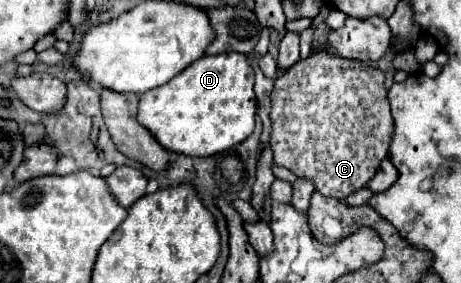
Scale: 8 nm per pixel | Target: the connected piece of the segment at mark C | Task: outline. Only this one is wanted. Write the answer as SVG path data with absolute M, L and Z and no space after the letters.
M322 48L312 52L308 58L298 60L292 68L274 80L270 102L270 148L274 152L274 164L292 170L302 180L310 180L324 196L332 196L344 202L350 194L368 186L368 182L376 176L380 162L388 156L394 120L386 100L384 72L374 66L336 56L328 48Z

